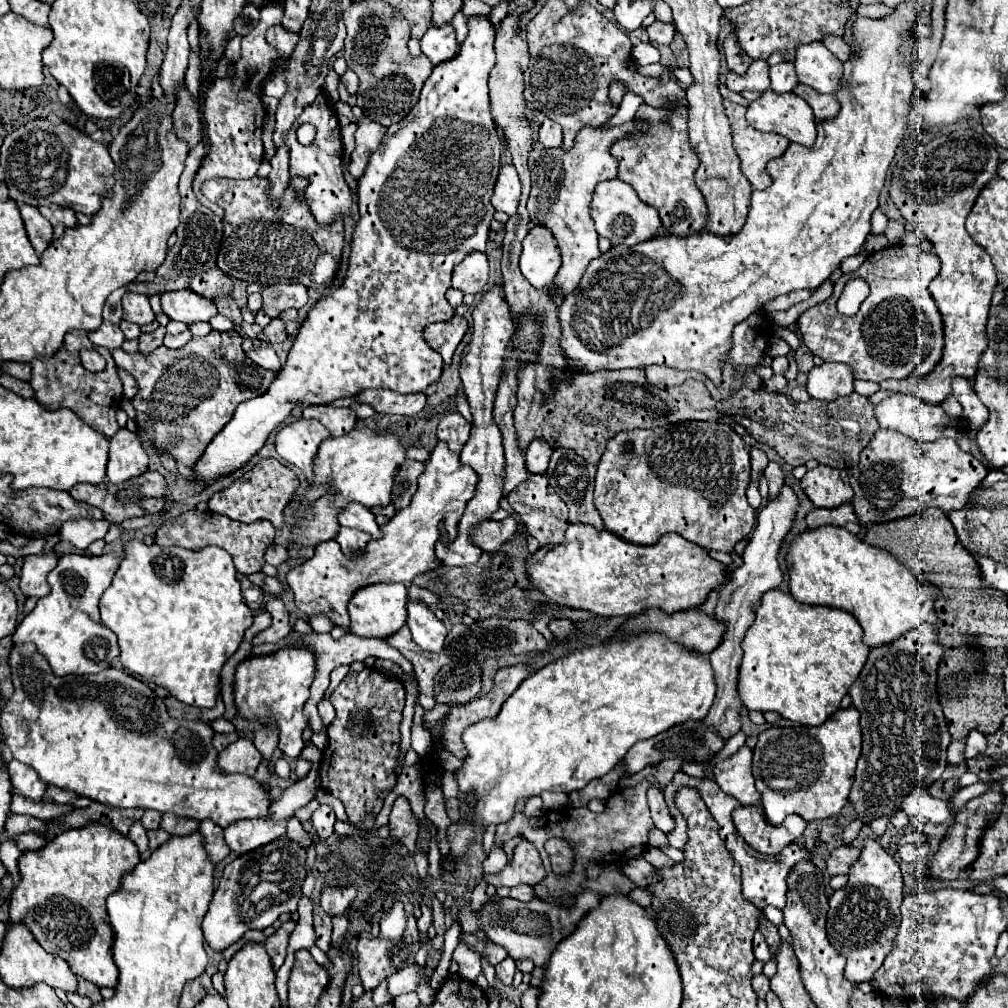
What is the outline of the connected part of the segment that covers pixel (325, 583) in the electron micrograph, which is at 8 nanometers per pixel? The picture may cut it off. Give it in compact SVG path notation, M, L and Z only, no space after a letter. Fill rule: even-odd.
M444 442L436 444L436 448L430 452L430 458L424 466L426 470L420 476L418 490L412 496L410 506L406 506L404 510L398 510L382 526L384 538L368 542L368 550L364 552L364 556L352 562L344 558L338 542L330 540L330 542L318 544L310 560L306 560L304 564L288 572L288 586L294 592L294 602L300 610L306 610L304 612L306 616L324 614L330 618L334 626L348 630L350 618L348 618L346 606L352 598L352 592L356 592L360 586L370 586L380 582L410 584L416 576L438 568L440 560L436 560L434 546L442 538L440 524L444 524L448 538L456 534L464 506L468 498L472 498L478 478L472 468L460 464L460 456L452 452Z

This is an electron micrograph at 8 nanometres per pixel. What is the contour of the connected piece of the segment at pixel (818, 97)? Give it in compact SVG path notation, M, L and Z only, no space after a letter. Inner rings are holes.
M798 84L794 88L794 94L798 94L800 98L804 98L808 102L808 106L814 110L816 122L832 120L840 112L840 102L834 98L834 94L818 94L816 90L812 90L810 86L804 86L804 84Z

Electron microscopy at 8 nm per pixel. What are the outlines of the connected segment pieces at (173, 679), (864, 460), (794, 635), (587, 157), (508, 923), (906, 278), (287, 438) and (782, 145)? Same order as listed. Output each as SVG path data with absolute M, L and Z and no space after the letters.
M140 540L124 544L124 558L112 584L100 598L100 616L102 624L118 636L120 662L132 676L150 680L166 688L176 700L198 708L212 708L216 704L220 670L236 652L244 630L254 620L252 610L242 600L232 558L222 548L206 546L192 552L178 546L146 546Z
M880 428L874 434L874 438L868 442L868 446L862 450L860 462L852 466L848 474L850 474L850 486L854 490L854 496L852 496L854 512L860 518L862 526L872 526L874 522L892 522L898 518L918 514L930 506L936 506L946 514L956 508L960 510L968 504L970 494L982 484L982 480L988 474L988 468L970 452L964 452L962 448L958 448L956 440L952 438L940 438L930 444L920 444L900 432Z
M770 590L762 596L760 606L756 610L756 620L742 640L744 658L738 678L740 700L748 710L772 710L786 720L808 726L820 726L824 720L828 720L828 716L832 716L840 708L842 698L848 694L850 686L864 668L868 650L870 648L862 642L862 626L852 614L840 608L800 604L786 592Z
M630 120L614 128L586 126L576 136L576 142L570 150L540 148L540 146L530 150L530 158L528 158L528 166L532 170L532 192L528 198L530 226L542 224L548 230L552 230L562 254L562 266L554 278L554 294L552 294L556 304L560 304L566 294L576 290L588 262L600 256L598 234L590 216L590 202L596 184L604 180L612 180L618 174L616 158L610 154L612 144L632 134L646 134L648 128L650 128L648 122L644 120L638 122Z
M584 892L576 898L576 906L568 908L568 910L560 908L560 906L554 906L554 904L546 904L540 898L536 898L532 902L518 902L518 900L512 900L512 898L504 898L498 904L488 902L484 906L484 910L480 912L480 918L476 918L470 908L460 910L458 922L462 926L462 932L468 932L468 934L472 934L478 926L484 928L490 942L504 946L508 950L510 958L514 958L514 960L530 958L530 960L534 960L536 966L544 966L548 962L552 950L556 948L556 944L560 940L564 940L568 934L574 932L580 918L590 908L594 908L594 904L598 904L598 898L600 896L596 892Z
M914 246L914 260L910 260L910 270L906 270L902 278L890 280L876 276L876 256L884 256L884 252L870 256L858 270L842 274L836 282L846 284L852 278L864 278L870 284L870 296L862 302L860 310L854 316L842 316L836 310L834 296L830 296L826 302L806 310L798 318L798 328L806 348L814 356L820 356L824 362L850 364L854 368L854 376L860 380L882 382L886 378L908 378L930 352L932 344L938 342L940 350L944 346L942 318L928 292L930 280L934 280L940 272L940 258L934 252L922 252L918 246Z
M300 418L296 422L286 424L276 434L274 446L282 460L300 468L306 474L306 478L310 480L314 476L314 472L312 472L314 456L318 452L320 442L326 438L332 438L332 434L318 420Z
M724 100L726 116L732 124L732 136L734 136L734 148L740 158L740 170L748 178L754 190L768 188L772 184L766 164L772 158L778 158L788 148L788 138L780 134L768 134L758 132L746 122L746 108L740 104L734 104L730 100Z

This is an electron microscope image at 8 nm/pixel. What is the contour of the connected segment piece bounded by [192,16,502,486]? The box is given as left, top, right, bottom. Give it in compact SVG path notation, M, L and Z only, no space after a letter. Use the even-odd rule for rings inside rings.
M488 16L468 18L468 30L458 56L434 66L422 86L420 100L398 126L388 128L382 146L370 156L358 180L360 220L352 234L348 272L342 286L320 298L306 314L276 380L266 394L250 398L236 408L232 420L208 444L196 466L192 466L194 482L208 486L216 478L244 468L252 456L260 452L268 434L286 420L296 404L332 404L338 398L350 398L368 388L414 394L424 392L440 378L442 358L426 344L422 330L432 322L450 320L454 316L454 308L444 296L450 288L450 274L466 254L484 252L486 248L488 226L494 218L490 196L500 170L502 150L502 140L490 116L488 102L488 76L494 66L496 32Z

